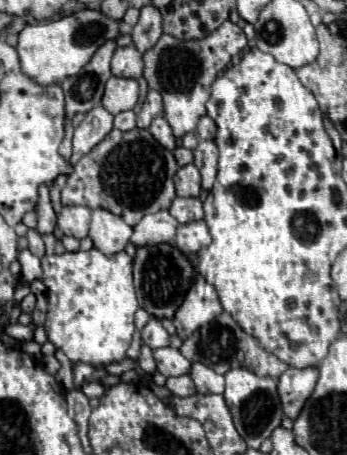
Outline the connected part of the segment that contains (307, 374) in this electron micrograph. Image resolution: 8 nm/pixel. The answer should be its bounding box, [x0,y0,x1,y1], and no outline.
[279,367,319,419]

